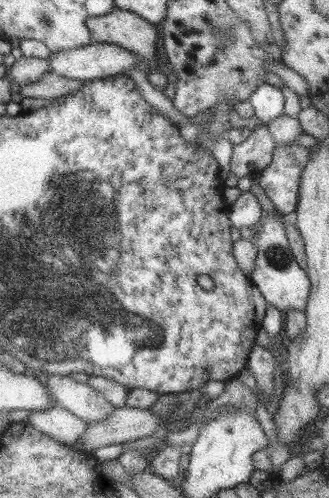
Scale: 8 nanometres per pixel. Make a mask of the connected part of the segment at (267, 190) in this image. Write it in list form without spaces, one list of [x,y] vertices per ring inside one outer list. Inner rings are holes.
[[[301,146],[276,147],[272,162],[255,176],[254,180],[279,213],[289,215],[295,211],[299,174],[311,158],[312,152]]]

